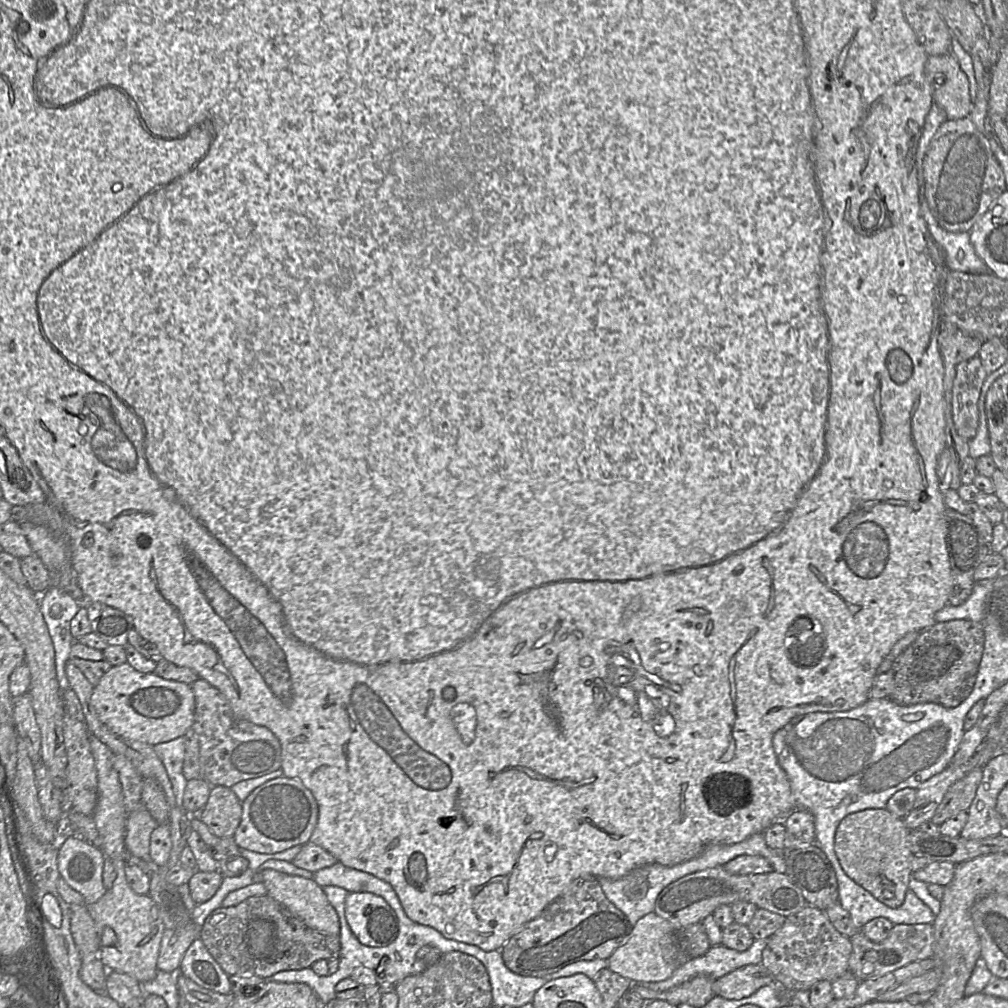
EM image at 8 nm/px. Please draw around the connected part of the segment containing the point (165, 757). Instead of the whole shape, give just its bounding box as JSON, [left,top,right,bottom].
[152,736,187,807]

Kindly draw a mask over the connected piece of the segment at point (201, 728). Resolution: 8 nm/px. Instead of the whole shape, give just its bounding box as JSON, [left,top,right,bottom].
[190,679,281,788]

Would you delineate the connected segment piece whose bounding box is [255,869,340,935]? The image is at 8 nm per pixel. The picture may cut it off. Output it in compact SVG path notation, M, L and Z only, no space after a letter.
M272 869L257 872L257 880L266 886L266 894L283 905L288 911L299 917L307 926L328 935L339 935L339 917L325 895L321 886L313 878L288 875Z

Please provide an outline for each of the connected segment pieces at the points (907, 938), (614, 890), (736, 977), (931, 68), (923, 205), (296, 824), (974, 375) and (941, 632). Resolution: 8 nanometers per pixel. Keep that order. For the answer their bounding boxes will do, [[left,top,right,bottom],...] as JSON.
[[848,923,934,981],[599,845,737,925],[712,963,774,1000],[925,52,973,120],[918,180,990,274],[232,776,318,854],[950,355,987,441],[888,620,985,708]]

